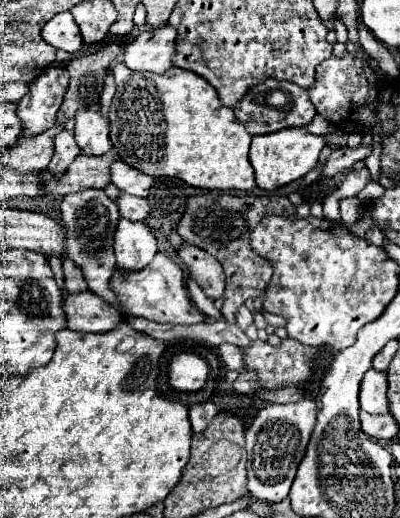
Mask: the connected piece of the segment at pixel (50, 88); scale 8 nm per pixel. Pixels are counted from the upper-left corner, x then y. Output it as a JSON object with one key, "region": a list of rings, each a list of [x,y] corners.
{"region":[[[64,66],[46,68],[34,82],[30,82],[28,96],[18,102],[18,116],[24,124],[22,136],[36,136],[56,122],[56,112],[68,90],[70,74]]]}

